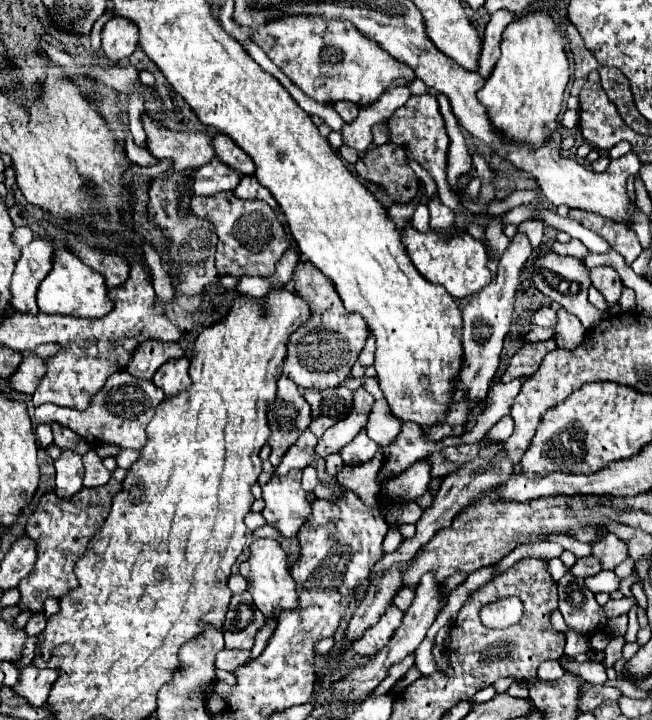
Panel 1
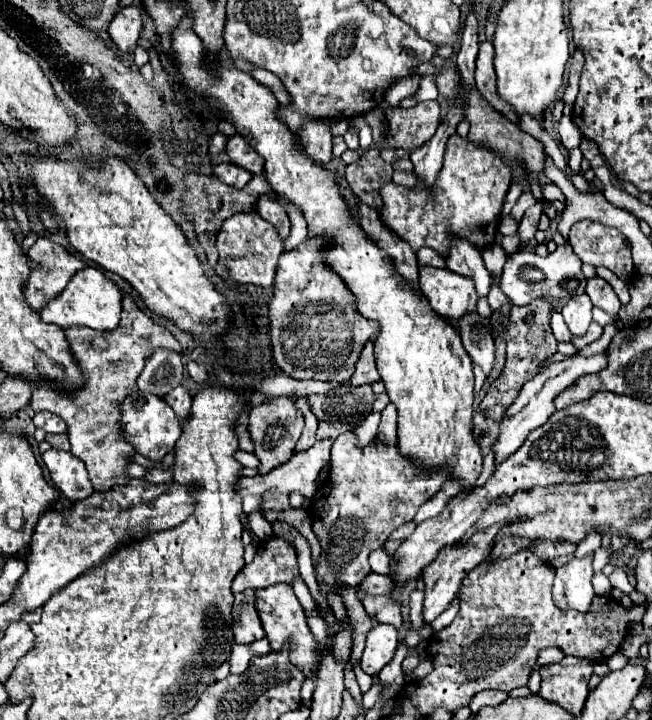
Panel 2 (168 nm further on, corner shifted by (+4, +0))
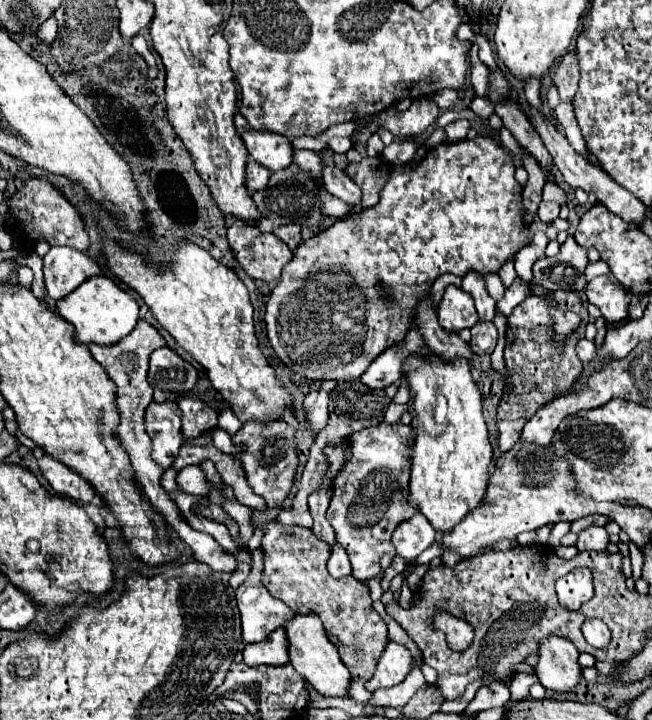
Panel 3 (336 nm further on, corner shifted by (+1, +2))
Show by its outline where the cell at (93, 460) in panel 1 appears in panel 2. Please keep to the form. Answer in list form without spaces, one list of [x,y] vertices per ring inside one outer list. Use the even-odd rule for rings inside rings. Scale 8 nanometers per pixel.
[[[124,294],[122,306],[124,310],[122,310],[122,320],[118,330],[112,332],[96,332],[90,328],[64,330],[72,354],[82,366],[86,378],[82,390],[78,390],[76,394],[64,394],[48,382],[38,382],[32,390],[32,400],[30,400],[34,412],[48,410],[58,414],[66,422],[68,440],[72,446],[70,454],[84,462],[90,482],[98,492],[106,492],[106,488],[112,488],[114,484],[130,482],[126,466],[134,456],[134,446],[126,442],[126,438],[122,436],[120,404],[122,398],[138,390],[136,380],[144,368],[146,356],[150,356],[150,352],[158,348],[172,348],[172,344],[176,352],[182,350],[180,342],[166,328],[154,324],[128,294]]]

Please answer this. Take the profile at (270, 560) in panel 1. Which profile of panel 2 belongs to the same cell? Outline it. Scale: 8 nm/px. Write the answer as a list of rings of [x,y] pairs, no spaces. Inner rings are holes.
[[[274,584],[270,588],[256,590],[256,608],[258,608],[260,620],[262,620],[262,626],[266,630],[266,638],[270,640],[272,650],[280,652],[282,648],[288,648],[290,662],[296,668],[302,668],[306,678],[316,676],[324,654],[318,650],[318,642],[314,640],[314,636],[306,624],[304,610],[302,610],[298,598],[294,596],[294,590],[288,584]]]

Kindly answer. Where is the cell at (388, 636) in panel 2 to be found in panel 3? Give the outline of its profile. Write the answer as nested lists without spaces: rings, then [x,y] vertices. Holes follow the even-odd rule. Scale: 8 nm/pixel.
[[[387,640],[385,650],[383,650],[381,658],[377,660],[375,674],[365,686],[369,692],[375,692],[377,688],[399,684],[407,676],[411,666],[413,666],[413,656],[411,656],[409,648],[395,640]]]

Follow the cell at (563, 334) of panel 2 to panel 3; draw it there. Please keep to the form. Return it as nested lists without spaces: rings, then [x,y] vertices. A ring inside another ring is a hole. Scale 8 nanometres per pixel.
[[[581,338],[581,340],[577,342],[575,350],[577,350],[577,356],[579,356],[583,362],[587,362],[589,358],[593,358],[593,356],[595,356],[595,350],[597,350],[597,346],[595,346],[591,340],[587,340],[587,338]]]

